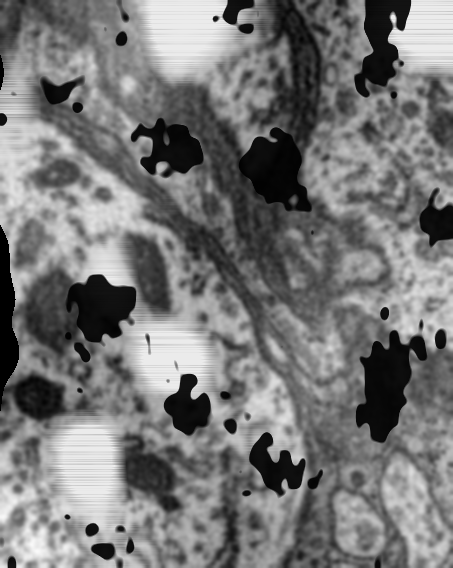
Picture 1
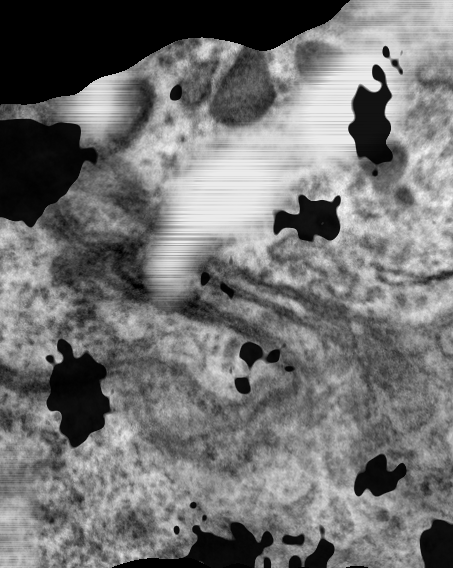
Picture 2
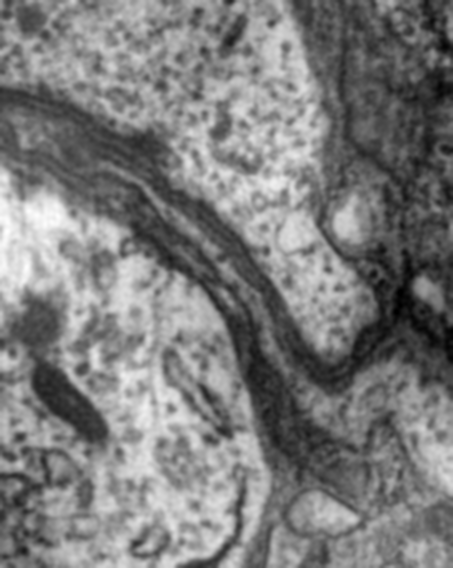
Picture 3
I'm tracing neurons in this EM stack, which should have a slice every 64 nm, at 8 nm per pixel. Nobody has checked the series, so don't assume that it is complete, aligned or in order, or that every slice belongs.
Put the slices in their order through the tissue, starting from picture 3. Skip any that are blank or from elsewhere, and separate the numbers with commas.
3, 2, 1

